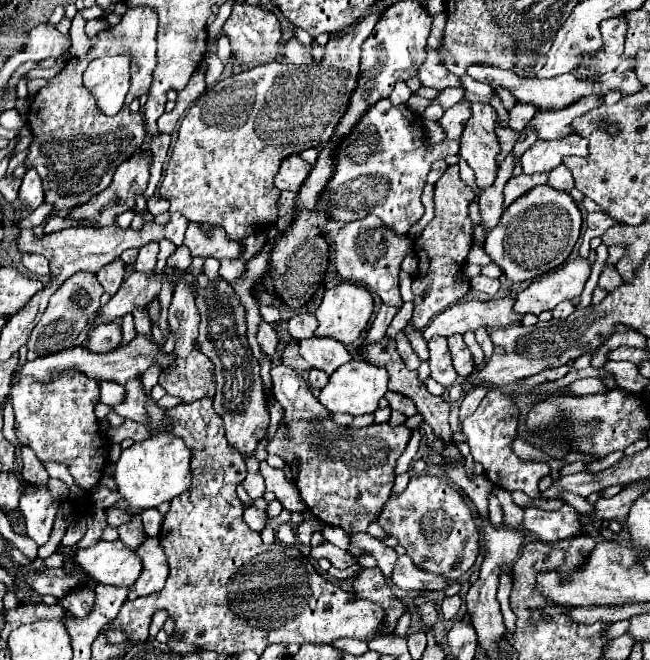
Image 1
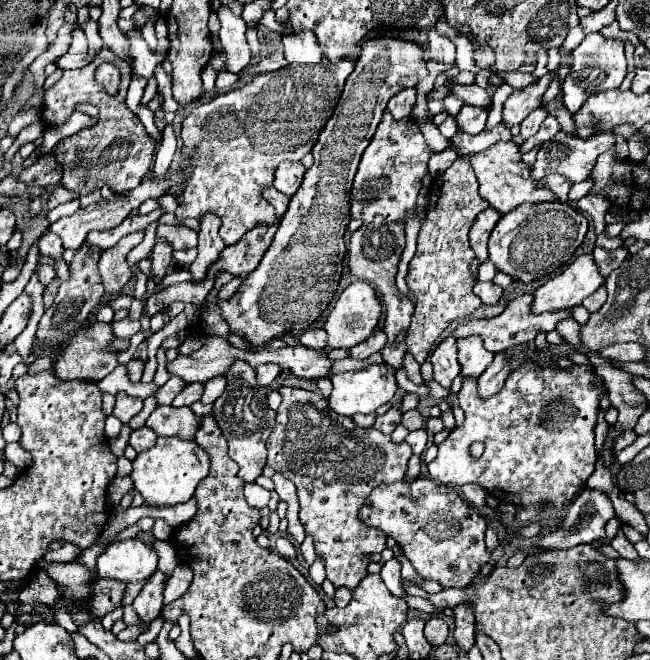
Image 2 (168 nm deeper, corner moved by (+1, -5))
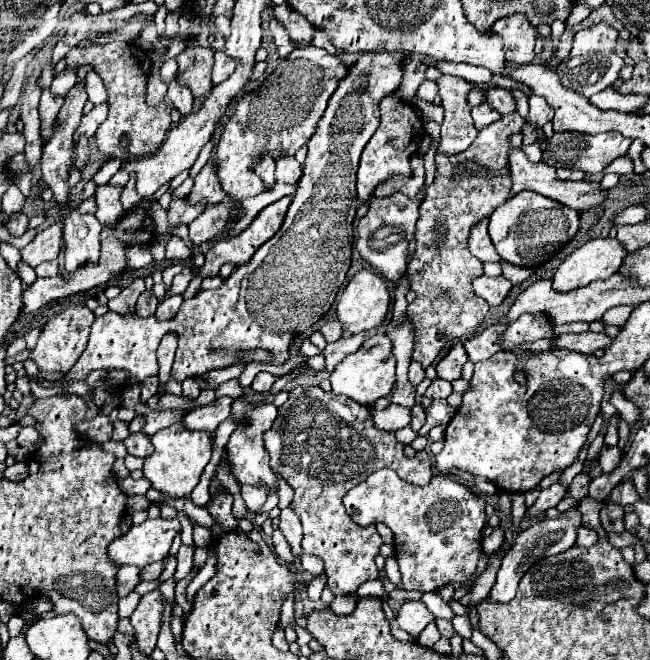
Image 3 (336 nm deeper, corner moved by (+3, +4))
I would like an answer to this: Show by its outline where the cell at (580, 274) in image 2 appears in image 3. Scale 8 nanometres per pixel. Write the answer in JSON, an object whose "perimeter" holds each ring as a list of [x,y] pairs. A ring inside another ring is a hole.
{"perimeter":[[[588,240],[554,270],[552,286],[558,292],[570,292],[594,280],[606,280],[618,272],[624,256],[626,250],[618,240]]]}

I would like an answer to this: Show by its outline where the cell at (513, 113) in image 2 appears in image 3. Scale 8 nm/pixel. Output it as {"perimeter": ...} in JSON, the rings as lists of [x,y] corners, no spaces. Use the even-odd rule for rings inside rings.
{"perimeter":[[[518,112],[504,114],[498,122],[486,126],[462,154],[436,158],[436,178],[428,188],[426,200],[420,204],[416,252],[408,262],[410,288],[416,292],[416,300],[408,304],[408,314],[416,328],[412,360],[418,360],[424,368],[434,364],[448,342],[474,334],[488,312],[488,302],[472,290],[472,280],[482,274],[482,262],[468,250],[468,232],[472,224],[490,216],[508,200],[512,184],[506,172],[508,136],[520,132],[522,124],[524,118]]]}

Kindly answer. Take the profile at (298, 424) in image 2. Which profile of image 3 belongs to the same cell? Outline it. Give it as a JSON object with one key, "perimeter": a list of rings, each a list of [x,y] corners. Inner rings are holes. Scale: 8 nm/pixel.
{"perimeter":[[[296,386],[288,392],[288,400],[278,408],[274,426],[264,434],[264,446],[270,454],[272,470],[294,488],[290,508],[304,526],[302,550],[322,558],[332,594],[348,596],[364,582],[376,580],[374,556],[382,546],[382,538],[376,526],[362,528],[354,524],[346,514],[342,498],[378,468],[392,468],[410,484],[428,484],[432,478],[428,454],[422,450],[414,458],[406,458],[404,444],[394,438],[394,432],[378,430],[366,406],[324,392],[320,386]]]}

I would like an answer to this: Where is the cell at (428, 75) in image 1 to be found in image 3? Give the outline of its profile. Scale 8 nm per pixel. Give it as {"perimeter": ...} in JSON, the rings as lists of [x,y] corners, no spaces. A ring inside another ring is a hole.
{"perimeter":[[[488,86],[488,88],[482,88],[482,94],[486,96],[486,102],[488,102],[490,106],[494,106],[500,114],[508,114],[508,112],[514,112],[514,110],[516,110],[514,98],[512,98],[510,92],[504,90],[504,88]]]}

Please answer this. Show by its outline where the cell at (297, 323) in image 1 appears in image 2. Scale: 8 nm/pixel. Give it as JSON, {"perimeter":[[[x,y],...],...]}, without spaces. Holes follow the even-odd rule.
{"perimeter":[[[308,329],[300,337],[300,343],[304,347],[310,347],[310,349],[324,349],[328,345],[328,335],[324,329]]]}

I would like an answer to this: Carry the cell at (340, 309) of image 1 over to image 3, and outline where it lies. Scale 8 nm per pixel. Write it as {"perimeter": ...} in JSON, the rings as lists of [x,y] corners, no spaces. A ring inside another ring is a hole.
{"perimeter":[[[360,270],[344,288],[336,304],[336,316],[344,332],[358,334],[378,328],[388,314],[388,306],[386,282],[372,270]]]}

